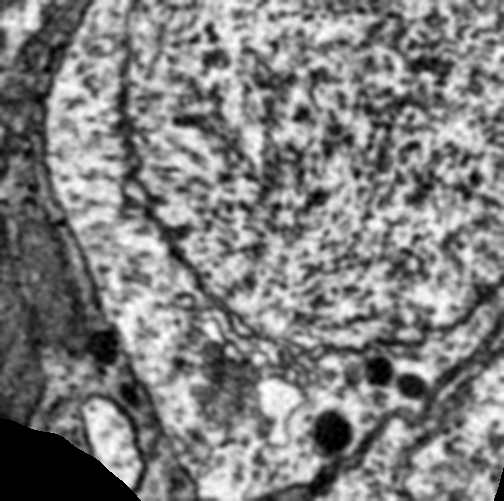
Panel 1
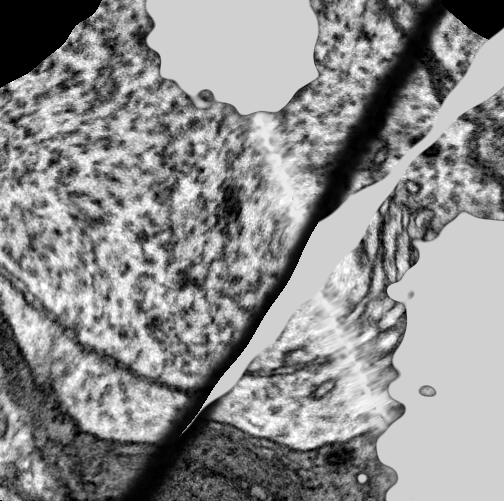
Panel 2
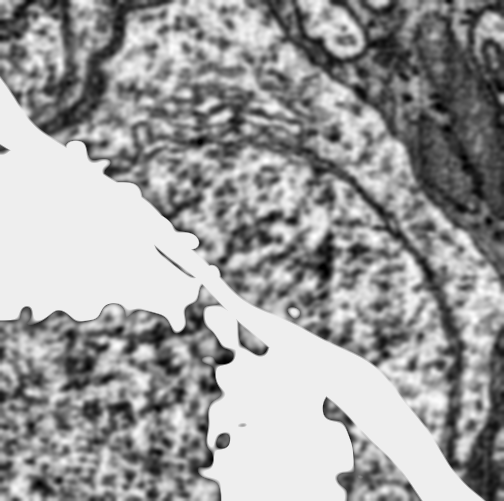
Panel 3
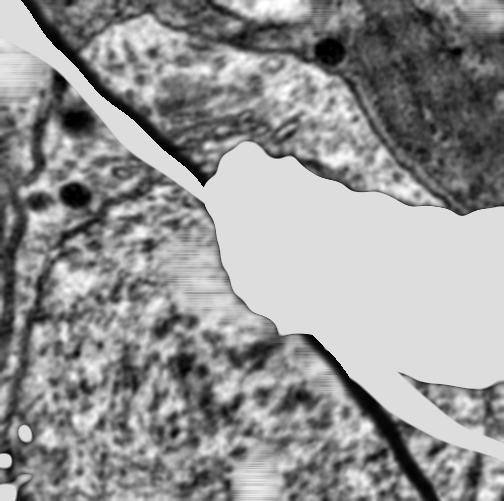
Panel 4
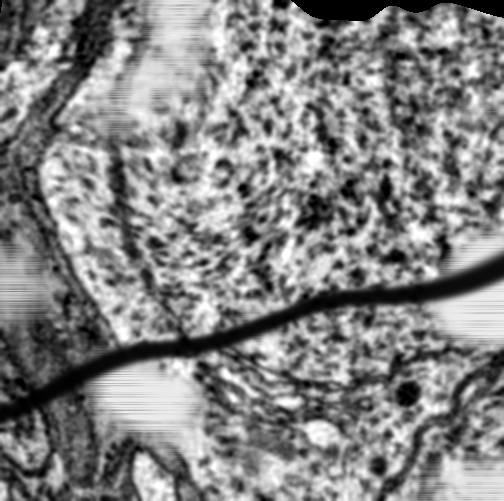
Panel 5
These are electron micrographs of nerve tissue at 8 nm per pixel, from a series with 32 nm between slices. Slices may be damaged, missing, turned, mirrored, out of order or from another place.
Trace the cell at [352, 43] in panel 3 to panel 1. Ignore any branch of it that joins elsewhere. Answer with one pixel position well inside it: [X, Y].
[109, 434]

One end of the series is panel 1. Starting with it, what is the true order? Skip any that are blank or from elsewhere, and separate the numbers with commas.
1, 4, 5, 2, 3

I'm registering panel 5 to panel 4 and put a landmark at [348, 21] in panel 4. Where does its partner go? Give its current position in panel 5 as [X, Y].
[109, 424]

